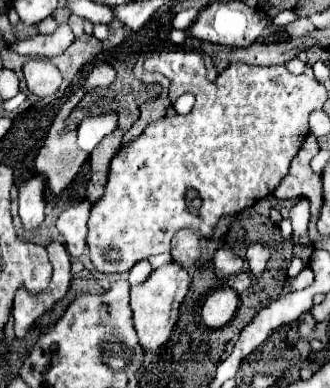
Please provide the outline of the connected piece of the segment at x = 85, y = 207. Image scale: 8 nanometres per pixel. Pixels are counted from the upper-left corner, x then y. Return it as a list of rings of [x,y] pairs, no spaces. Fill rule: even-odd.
[[[80,201],[72,209],[64,211],[56,223],[58,231],[66,239],[66,251],[70,253],[70,257],[80,257],[86,247],[86,233],[88,233],[86,221],[90,207],[92,207],[90,201]]]

